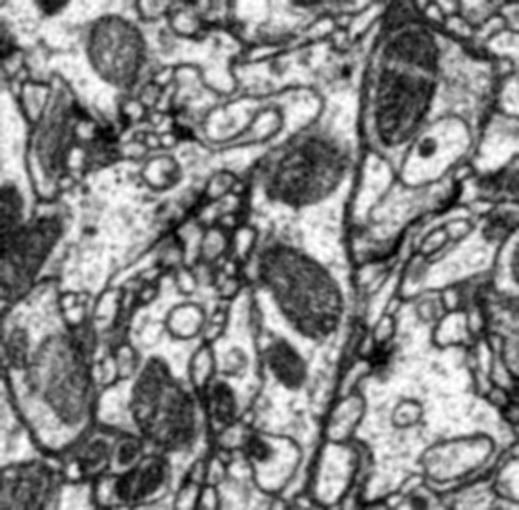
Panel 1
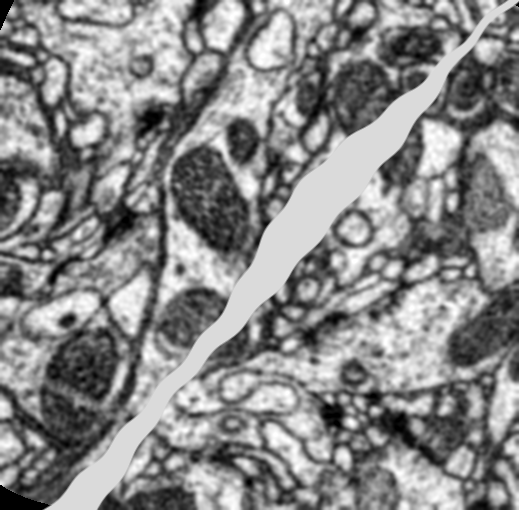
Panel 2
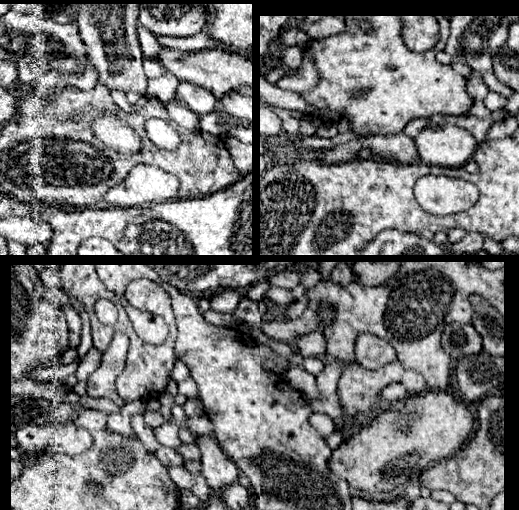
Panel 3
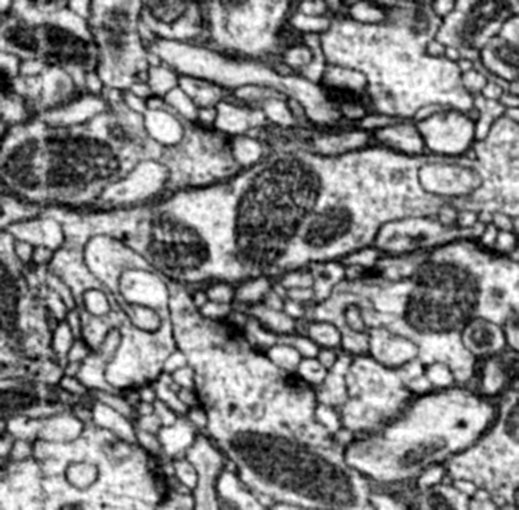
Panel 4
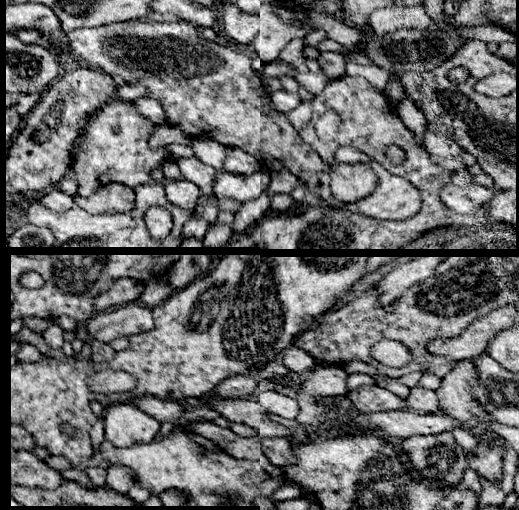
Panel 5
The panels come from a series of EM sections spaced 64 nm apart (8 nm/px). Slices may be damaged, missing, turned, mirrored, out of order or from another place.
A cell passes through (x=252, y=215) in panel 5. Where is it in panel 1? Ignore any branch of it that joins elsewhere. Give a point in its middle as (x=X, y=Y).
(x=243, y=238)

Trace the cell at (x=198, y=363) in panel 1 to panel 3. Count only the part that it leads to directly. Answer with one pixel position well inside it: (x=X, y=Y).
(x=367, y=273)

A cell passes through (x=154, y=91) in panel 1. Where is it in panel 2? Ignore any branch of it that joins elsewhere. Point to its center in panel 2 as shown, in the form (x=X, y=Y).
(x=359, y=443)

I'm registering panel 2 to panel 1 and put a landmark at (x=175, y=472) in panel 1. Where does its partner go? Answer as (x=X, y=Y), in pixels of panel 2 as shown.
(x=367, y=45)

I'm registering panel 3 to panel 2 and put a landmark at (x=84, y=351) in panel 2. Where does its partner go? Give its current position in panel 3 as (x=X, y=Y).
(x=83, y=159)

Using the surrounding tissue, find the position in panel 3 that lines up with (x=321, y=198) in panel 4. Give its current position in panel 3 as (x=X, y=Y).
(x=318, y=209)

